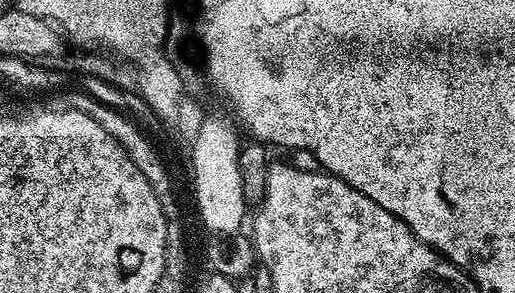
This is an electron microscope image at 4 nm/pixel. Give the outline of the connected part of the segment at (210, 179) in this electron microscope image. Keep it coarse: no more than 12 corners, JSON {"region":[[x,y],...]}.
{"region":[[204,118],[193,136],[195,203],[216,236],[240,230],[241,138]]}

